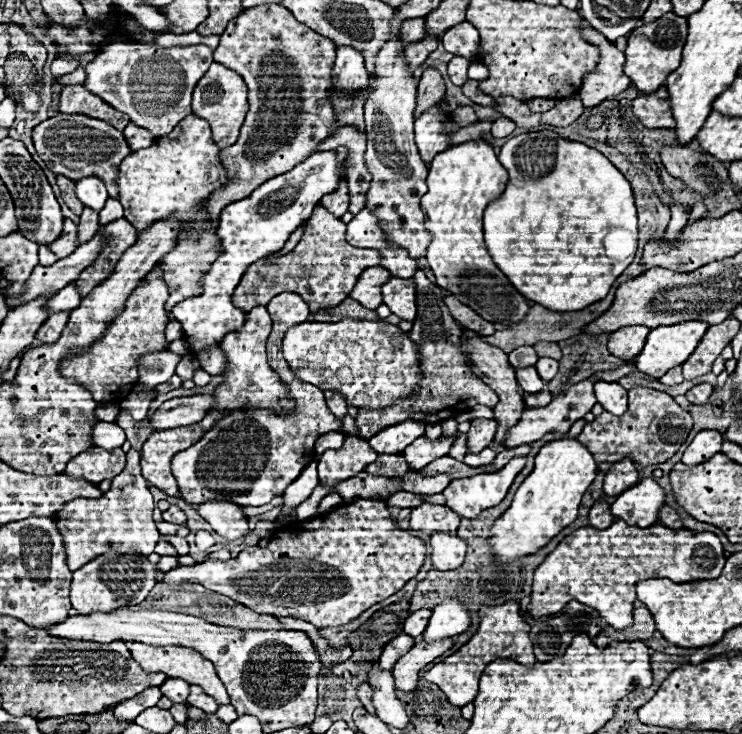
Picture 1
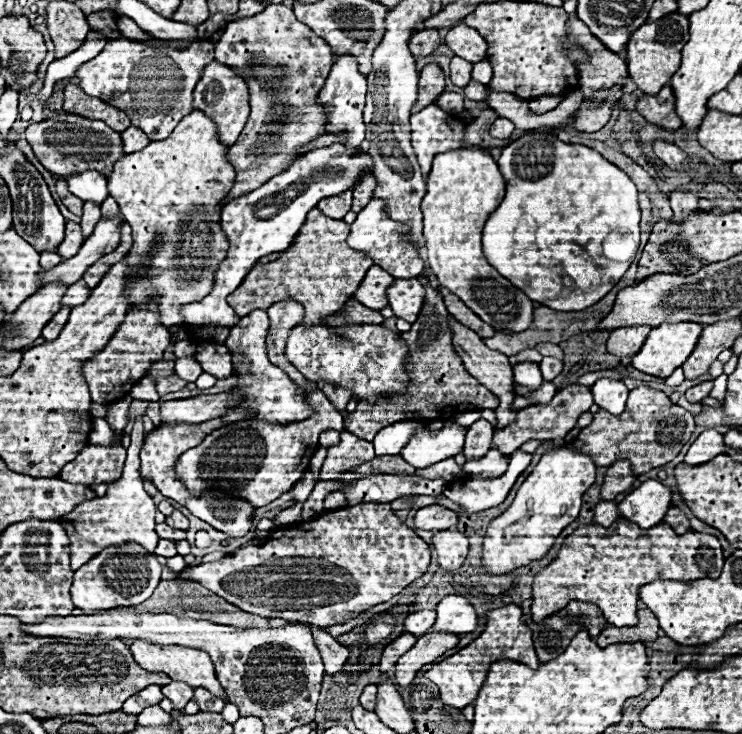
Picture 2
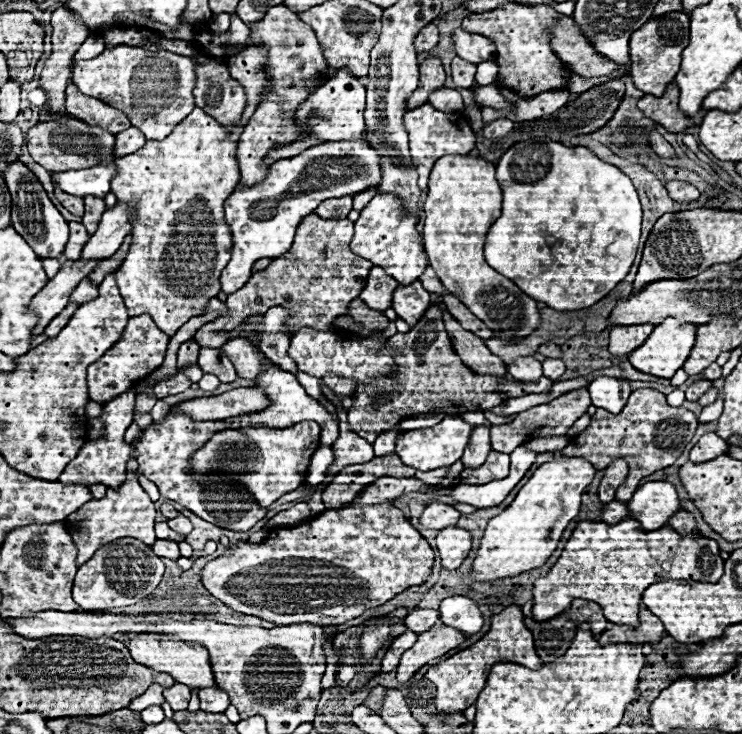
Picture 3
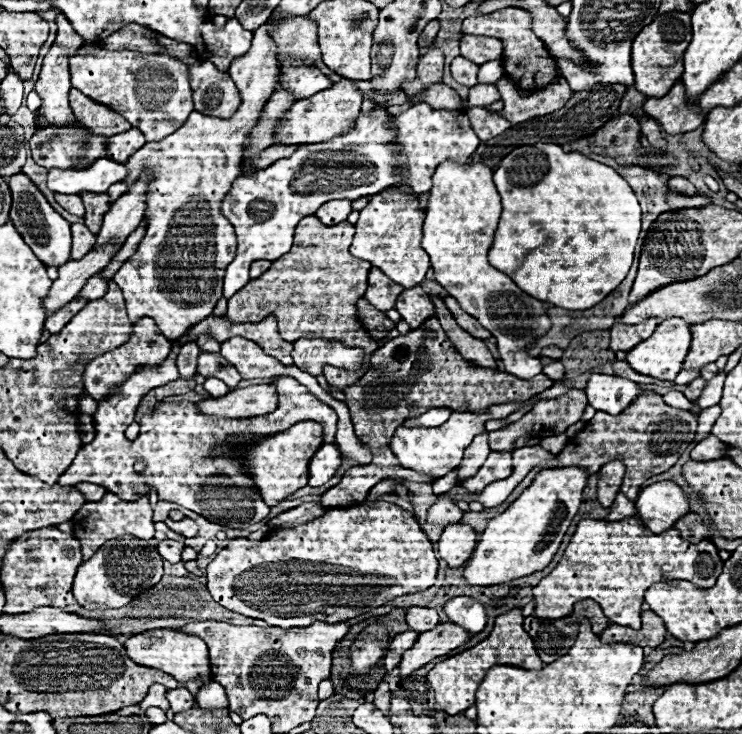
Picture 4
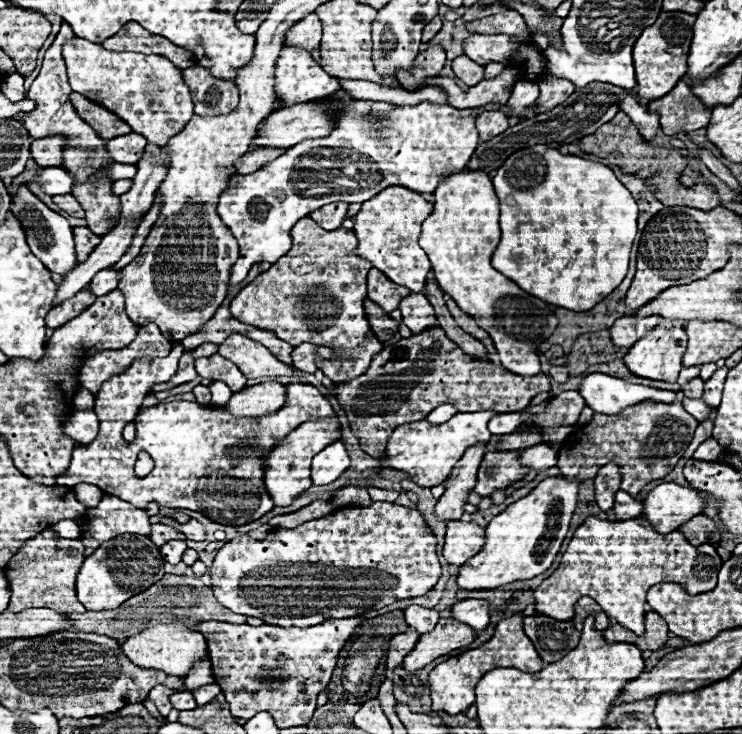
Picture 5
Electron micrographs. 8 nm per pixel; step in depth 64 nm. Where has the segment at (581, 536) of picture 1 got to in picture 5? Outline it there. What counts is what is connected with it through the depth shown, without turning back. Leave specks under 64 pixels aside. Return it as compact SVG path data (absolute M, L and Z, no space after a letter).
M592 516L574 532L554 574L534 590L536 614L566 622L574 618L576 602L582 596L590 596L612 620L642 636L646 614L644 604L650 586L658 582L676 582L682 584L688 594L710 592L716 588L720 566L722 560L716 546L692 546L678 530L658 534L644 518L610 522Z

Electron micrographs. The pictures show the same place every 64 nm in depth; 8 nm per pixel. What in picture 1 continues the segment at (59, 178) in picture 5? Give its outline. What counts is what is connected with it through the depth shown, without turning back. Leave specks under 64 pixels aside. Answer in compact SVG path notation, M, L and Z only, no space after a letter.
M96 176L82 178L76 182L74 188L76 188L76 196L82 200L82 204L86 204L98 212L104 208L108 192L106 192L106 186L100 178L96 178Z

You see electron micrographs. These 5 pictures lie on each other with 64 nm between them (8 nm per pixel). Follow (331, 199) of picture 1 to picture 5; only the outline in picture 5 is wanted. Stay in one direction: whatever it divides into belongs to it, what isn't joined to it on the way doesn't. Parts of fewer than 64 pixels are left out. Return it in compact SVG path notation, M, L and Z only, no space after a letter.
M334 202L334 204L326 204L318 210L314 210L310 214L310 218L314 222L318 222L318 226L324 230L336 230L336 228L340 228L340 224L344 220L346 210L348 210L346 202Z

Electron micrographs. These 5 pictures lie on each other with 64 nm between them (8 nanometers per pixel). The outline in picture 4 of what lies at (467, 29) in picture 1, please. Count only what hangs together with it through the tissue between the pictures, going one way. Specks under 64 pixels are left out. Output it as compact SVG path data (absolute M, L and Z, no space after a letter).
M464 34L460 40L460 52L464 58L468 58L476 64L486 64L490 60L502 60L504 44L502 44L502 40L492 38L492 36Z

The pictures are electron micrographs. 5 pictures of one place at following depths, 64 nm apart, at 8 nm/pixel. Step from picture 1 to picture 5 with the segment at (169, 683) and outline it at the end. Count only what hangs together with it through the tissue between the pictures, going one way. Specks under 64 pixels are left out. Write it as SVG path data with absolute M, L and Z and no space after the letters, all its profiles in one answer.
M176 692L170 696L170 702L176 710L194 710L198 706L190 692Z

